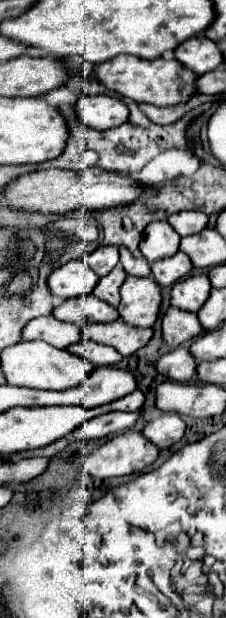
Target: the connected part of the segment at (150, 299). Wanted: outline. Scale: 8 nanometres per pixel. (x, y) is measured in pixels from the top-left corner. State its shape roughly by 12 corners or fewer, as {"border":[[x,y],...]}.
{"border":[[128,276],[120,286],[118,314],[150,328],[160,310],[160,286],[152,276]]}

